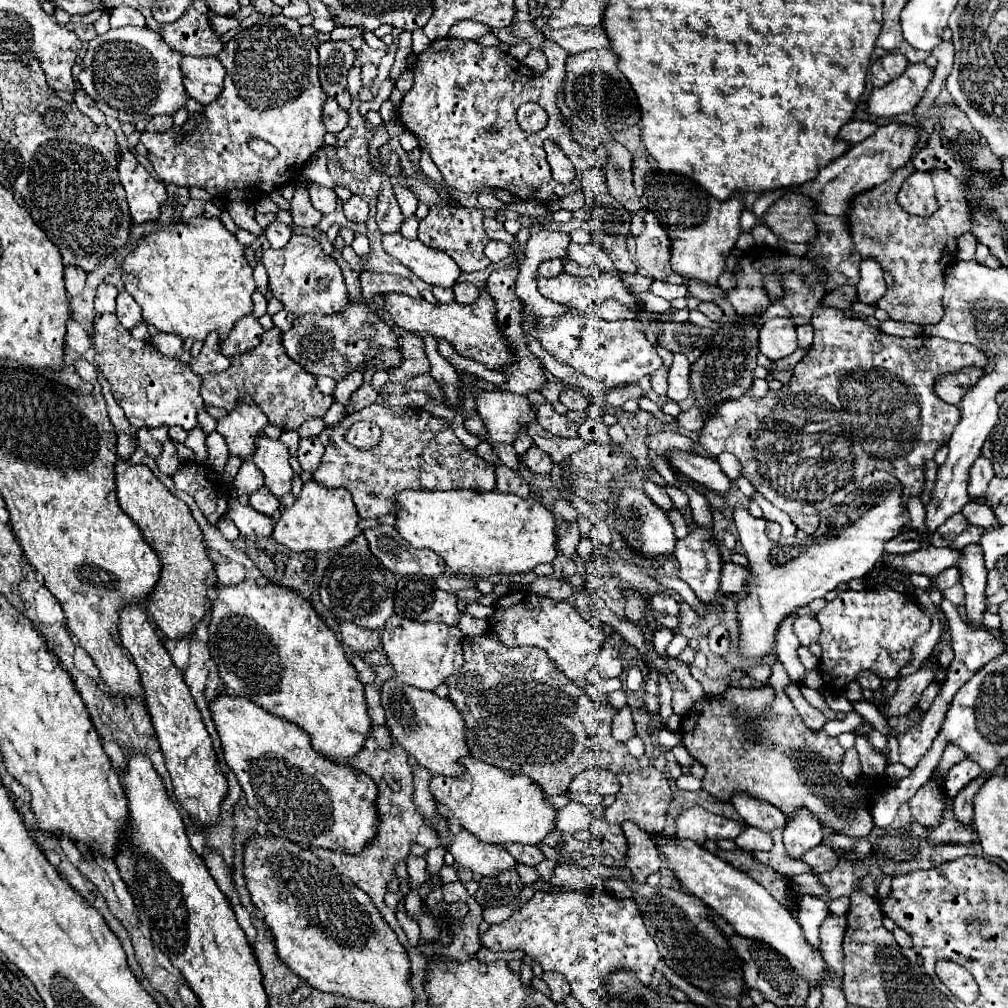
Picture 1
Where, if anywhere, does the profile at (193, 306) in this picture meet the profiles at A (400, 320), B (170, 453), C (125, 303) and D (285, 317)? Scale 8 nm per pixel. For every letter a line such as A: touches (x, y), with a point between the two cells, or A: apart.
A: apart
B: apart
C: touches (136, 303)
D: apart

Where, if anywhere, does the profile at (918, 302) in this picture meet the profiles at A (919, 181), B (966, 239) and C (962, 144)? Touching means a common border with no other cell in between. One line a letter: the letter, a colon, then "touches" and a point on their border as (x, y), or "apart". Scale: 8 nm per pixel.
A: touches (935, 197)
B: touches (957, 244)
C: touches (948, 172)

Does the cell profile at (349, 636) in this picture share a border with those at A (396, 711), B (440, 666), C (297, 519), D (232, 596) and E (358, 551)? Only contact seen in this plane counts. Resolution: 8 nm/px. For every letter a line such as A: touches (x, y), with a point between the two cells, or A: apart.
A: apart
B: touches (380, 640)
C: apart
D: touches (341, 641)
E: touches (360, 626)

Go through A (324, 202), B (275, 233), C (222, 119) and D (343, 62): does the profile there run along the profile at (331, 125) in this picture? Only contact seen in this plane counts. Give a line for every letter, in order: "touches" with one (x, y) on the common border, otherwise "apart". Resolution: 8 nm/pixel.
A: apart
B: apart
C: touches (321, 116)
D: touches (338, 104)

